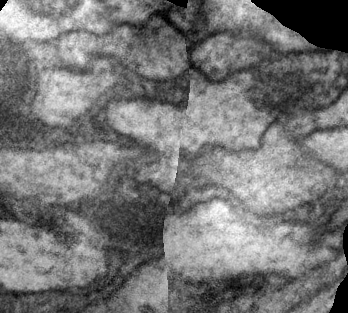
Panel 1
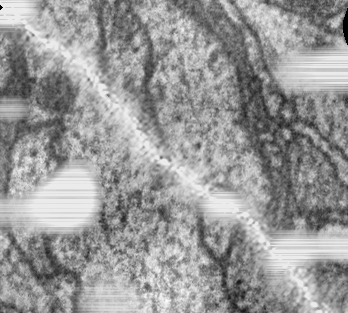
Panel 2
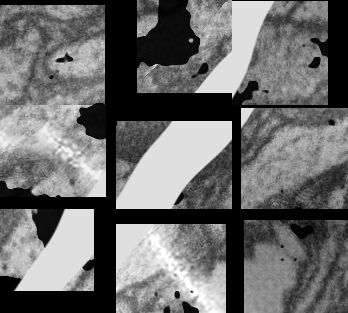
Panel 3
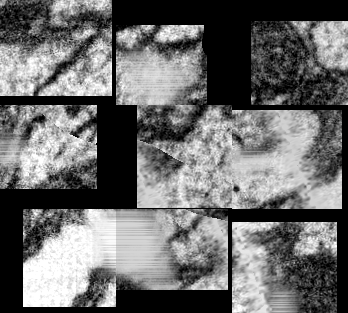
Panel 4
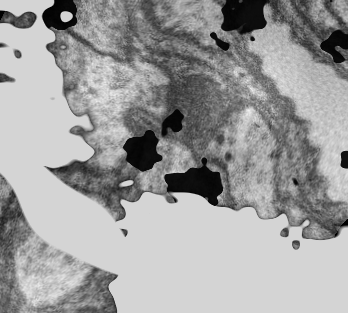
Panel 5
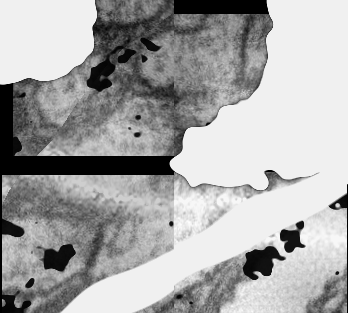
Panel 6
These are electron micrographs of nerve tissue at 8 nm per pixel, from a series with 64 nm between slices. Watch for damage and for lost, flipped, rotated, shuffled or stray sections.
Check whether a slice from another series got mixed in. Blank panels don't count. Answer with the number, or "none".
2

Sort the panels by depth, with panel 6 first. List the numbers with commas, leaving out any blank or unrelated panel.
6, 5, 4, 3, 1

